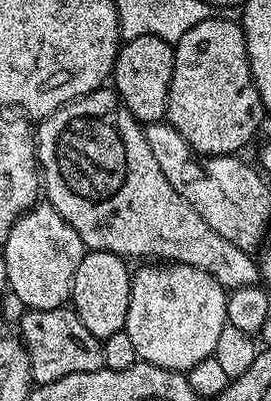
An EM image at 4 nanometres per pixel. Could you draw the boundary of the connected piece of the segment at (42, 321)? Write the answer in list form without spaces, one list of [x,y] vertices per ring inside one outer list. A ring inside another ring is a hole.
[[[74,309],[24,311],[19,323],[21,341],[30,357],[31,377],[38,384],[53,383],[66,375],[102,369],[104,354],[102,341],[97,339],[76,316]]]

